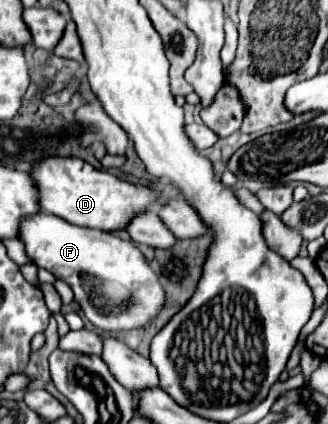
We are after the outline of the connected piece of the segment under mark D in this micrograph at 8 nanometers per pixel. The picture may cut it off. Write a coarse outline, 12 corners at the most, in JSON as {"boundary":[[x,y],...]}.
{"boundary":[[78,157],[30,167],[42,211],[126,229],[156,199]]}

